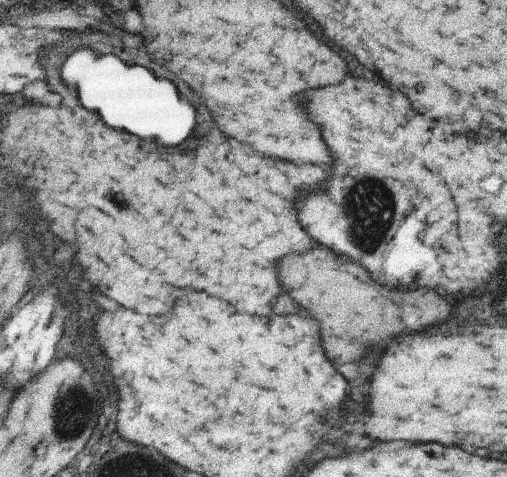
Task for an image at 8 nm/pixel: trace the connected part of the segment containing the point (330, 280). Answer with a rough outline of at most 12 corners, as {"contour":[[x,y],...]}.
{"contour":[[319,245],[279,281],[339,363],[451,317],[437,291],[379,285]]}

